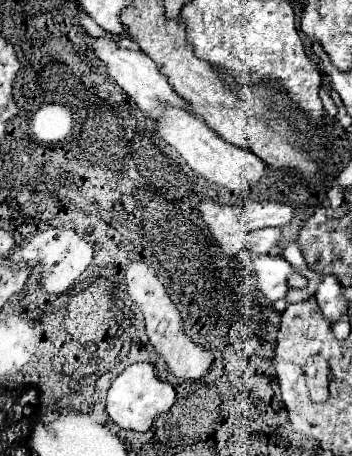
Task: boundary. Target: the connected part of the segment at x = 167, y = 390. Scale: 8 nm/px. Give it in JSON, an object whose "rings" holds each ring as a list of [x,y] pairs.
{"rings":[[[137,362],[127,366],[111,384],[107,392],[107,412],[115,424],[121,428],[131,428],[135,432],[147,432],[155,418],[163,412],[167,412],[177,400],[177,390],[169,384],[163,382],[157,376],[157,368],[153,362]]]}

